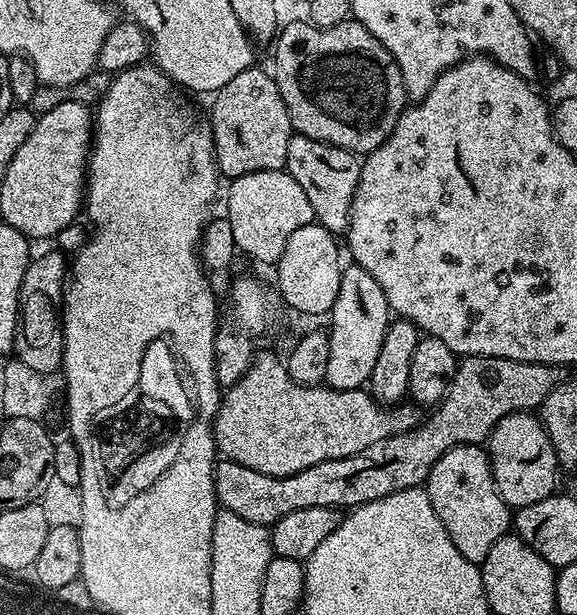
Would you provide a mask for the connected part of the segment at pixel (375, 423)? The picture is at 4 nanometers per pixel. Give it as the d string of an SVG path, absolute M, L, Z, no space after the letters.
M262 353L252 360L243 378L226 390L213 426L216 450L226 460L241 463L241 467L253 467L253 471L261 471L261 475L274 477L293 475L322 461L357 455L391 434L408 433L421 423L420 410L414 404L400 403L392 411L380 405L366 388L333 389L323 385L302 385L289 375L282 356Z

